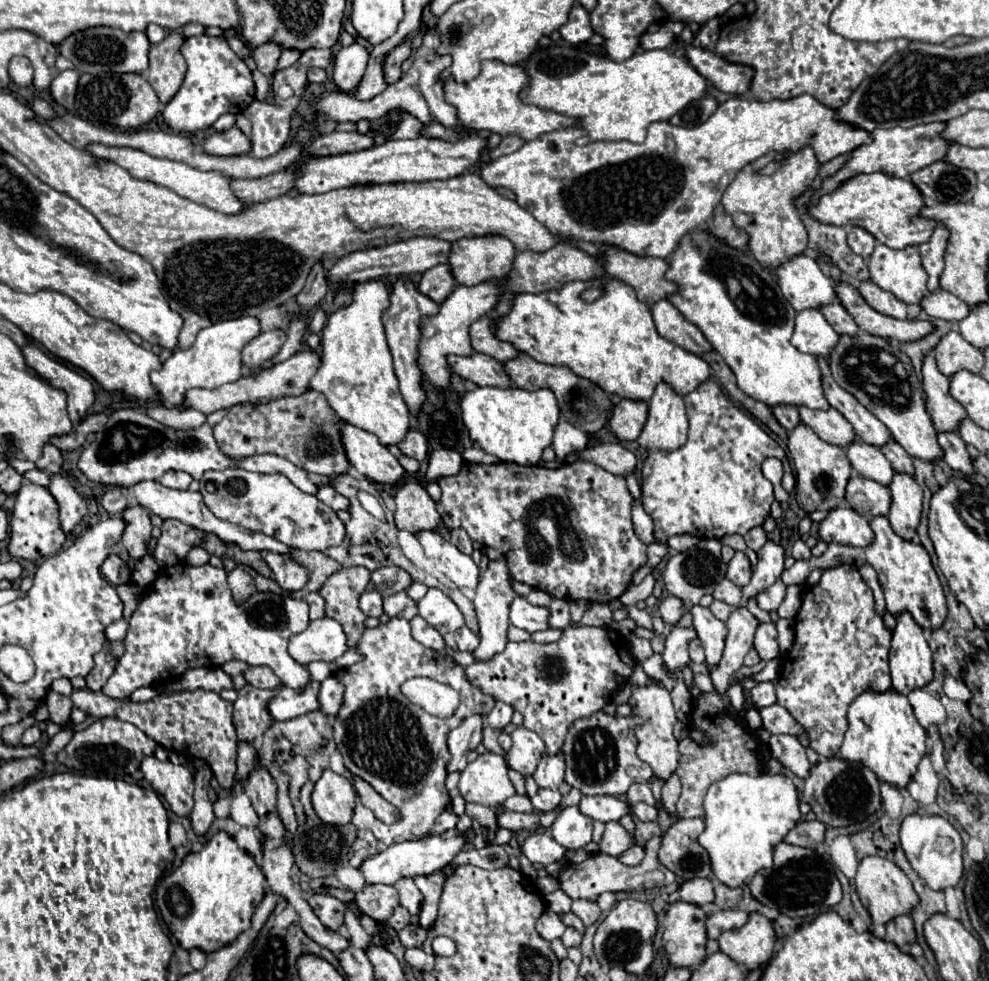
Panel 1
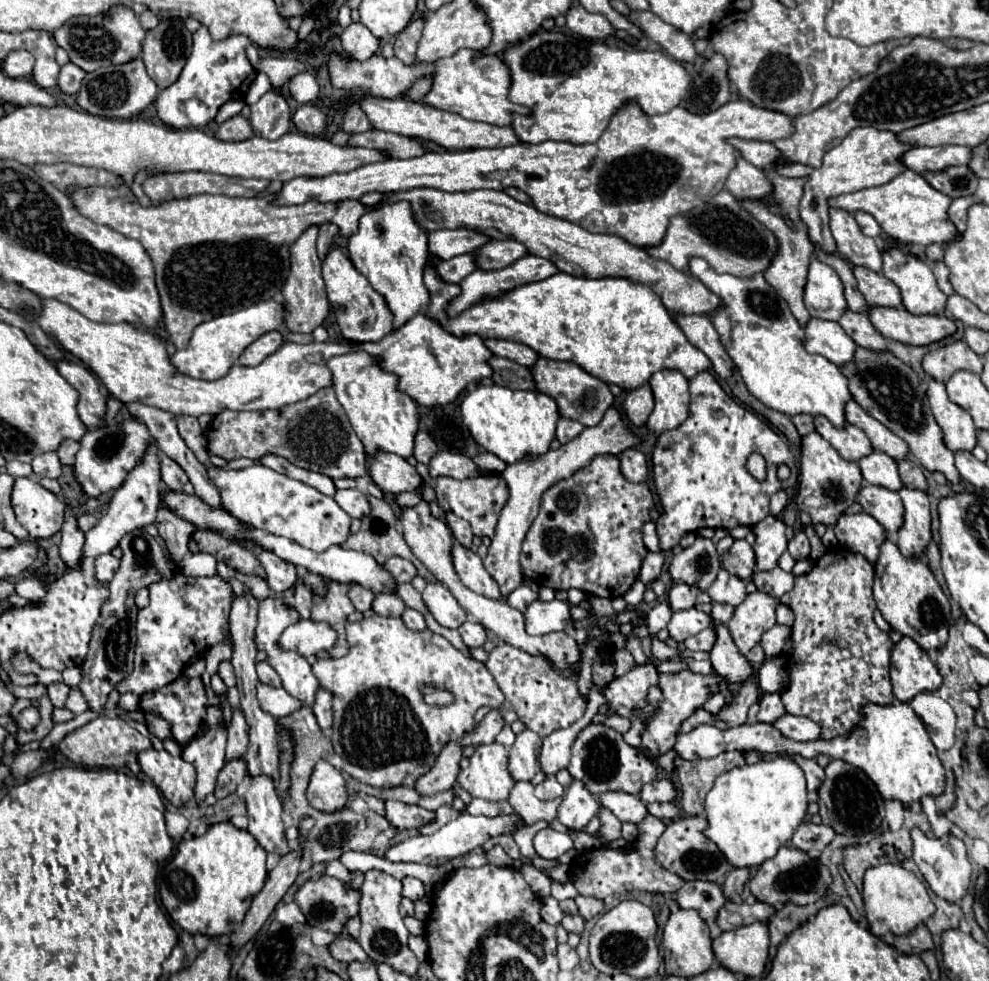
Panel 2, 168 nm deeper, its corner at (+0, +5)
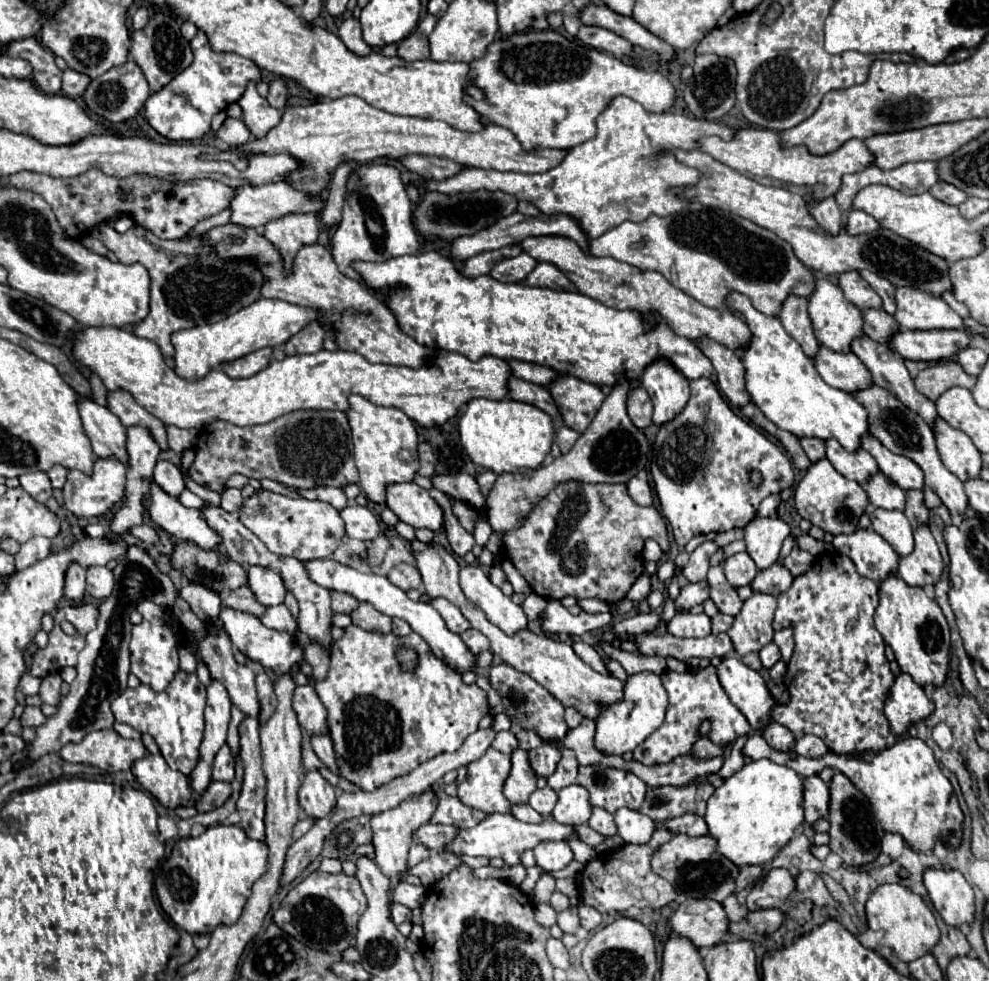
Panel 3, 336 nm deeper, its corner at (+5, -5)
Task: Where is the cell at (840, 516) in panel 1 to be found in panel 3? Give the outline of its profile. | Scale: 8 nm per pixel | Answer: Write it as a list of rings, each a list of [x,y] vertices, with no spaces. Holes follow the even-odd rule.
[[[870,527],[856,529],[850,535],[836,535],[832,545],[838,553],[850,557],[858,573],[868,579],[882,581],[898,567],[896,551]]]

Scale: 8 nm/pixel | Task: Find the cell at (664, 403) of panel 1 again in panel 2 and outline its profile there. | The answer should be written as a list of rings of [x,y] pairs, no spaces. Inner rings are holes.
[[[675,369],[651,375],[649,385],[655,395],[655,409],[647,421],[649,431],[663,433],[679,427],[689,415],[689,379]]]

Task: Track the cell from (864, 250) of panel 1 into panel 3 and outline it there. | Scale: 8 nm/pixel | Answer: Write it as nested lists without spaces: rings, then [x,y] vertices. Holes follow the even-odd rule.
[[[850,211],[848,219],[846,219],[846,231],[850,235],[858,235],[858,233],[874,233],[874,229],[878,229],[878,221],[864,213],[864,211]]]

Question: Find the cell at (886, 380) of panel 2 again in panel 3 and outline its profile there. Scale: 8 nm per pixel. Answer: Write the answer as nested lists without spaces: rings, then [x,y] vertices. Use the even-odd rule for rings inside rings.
[[[870,385],[868,389],[860,389],[854,393],[854,397],[868,411],[870,433],[892,453],[912,459],[924,471],[924,483],[936,491],[936,495],[950,509],[950,513],[962,515],[964,509],[968,507],[968,497],[964,493],[964,485],[940,461],[936,445],[934,445],[934,433],[932,433],[930,425],[926,425],[926,421],[922,421],[922,417],[918,417],[918,413],[914,413],[912,409],[906,409],[906,405],[902,405],[902,401],[898,401],[898,397],[894,397],[894,393],[878,387],[878,385]]]

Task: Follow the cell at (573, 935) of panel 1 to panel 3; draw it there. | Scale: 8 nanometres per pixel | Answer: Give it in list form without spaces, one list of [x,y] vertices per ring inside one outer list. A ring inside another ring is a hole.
[[[570,907],[562,913],[558,913],[558,927],[564,931],[564,933],[576,933],[578,927],[580,927],[580,919],[578,919],[578,909],[576,907]]]

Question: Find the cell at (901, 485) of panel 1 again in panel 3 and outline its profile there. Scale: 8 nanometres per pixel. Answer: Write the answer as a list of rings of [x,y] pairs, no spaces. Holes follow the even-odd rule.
[[[918,525],[914,529],[914,543],[914,551],[906,557],[900,557],[898,577],[916,587],[924,587],[928,583],[934,585],[942,573],[944,563],[928,525]]]

